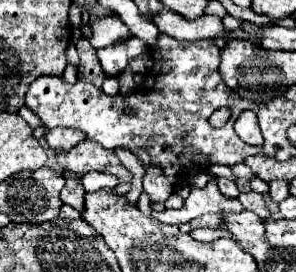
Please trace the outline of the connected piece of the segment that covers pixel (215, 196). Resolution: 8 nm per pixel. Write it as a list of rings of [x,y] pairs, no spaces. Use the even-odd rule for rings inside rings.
[[[211,176],[207,186],[203,190],[191,188],[189,198],[179,210],[165,210],[165,212],[153,212],[159,222],[169,222],[169,224],[185,224],[197,216],[203,216],[207,212],[239,212],[243,206],[239,204],[237,198],[227,198],[221,194],[217,186],[217,178]]]

